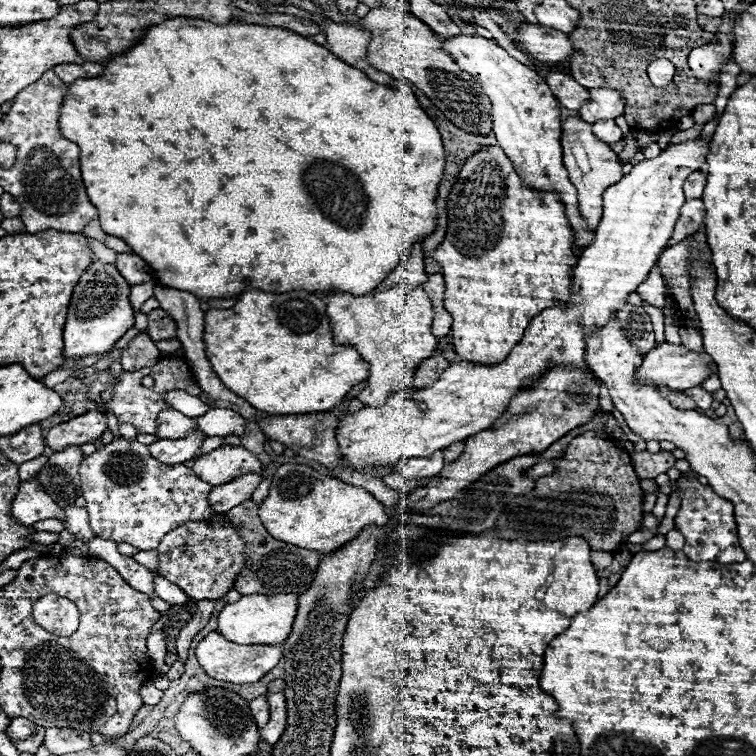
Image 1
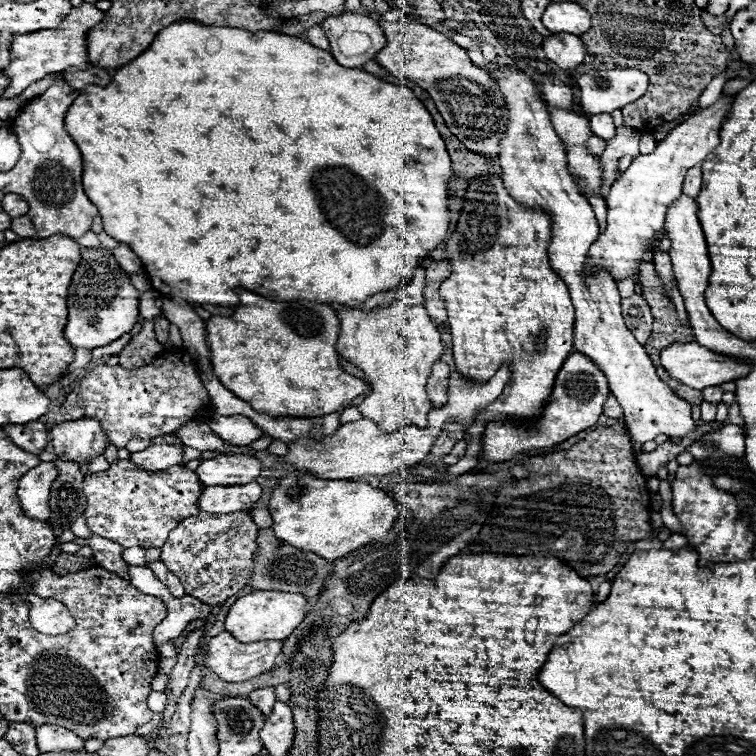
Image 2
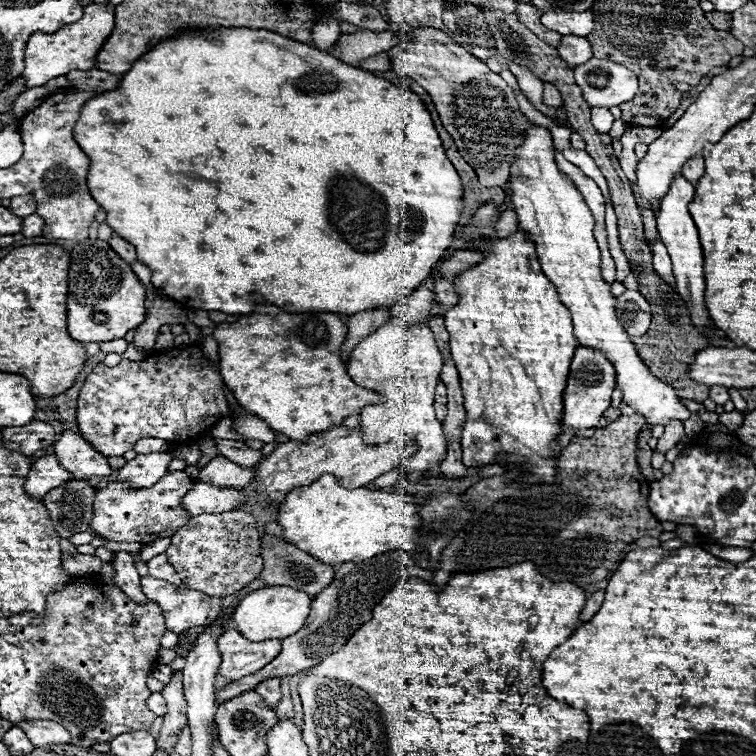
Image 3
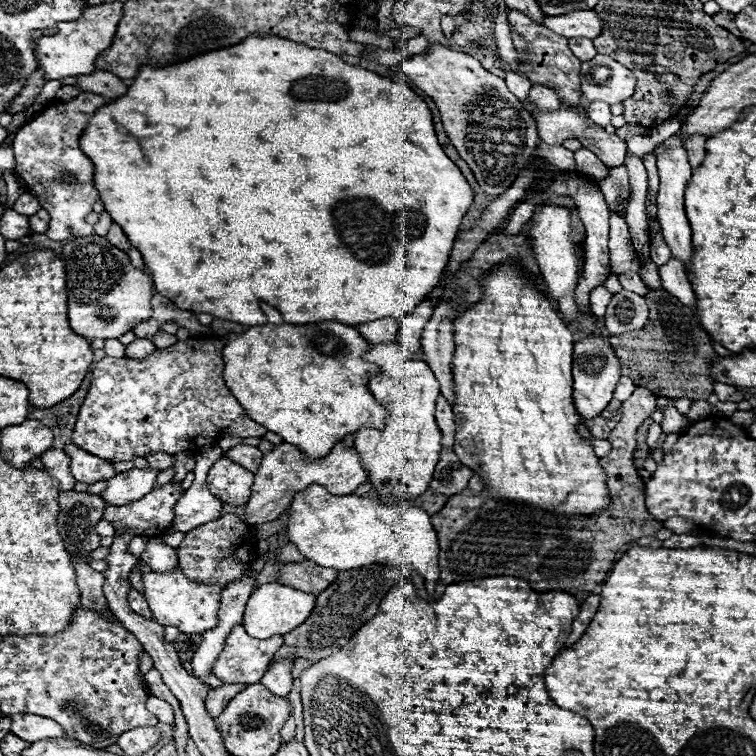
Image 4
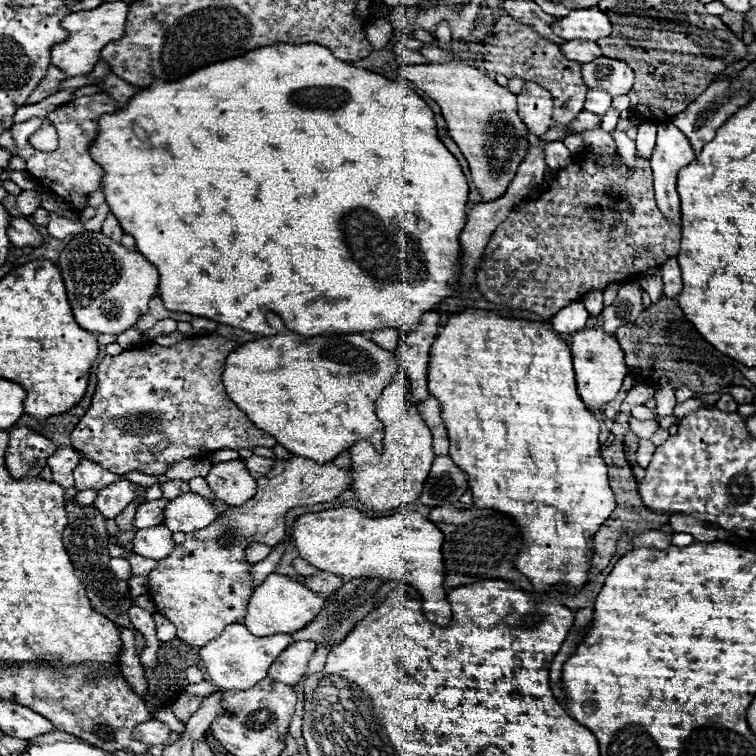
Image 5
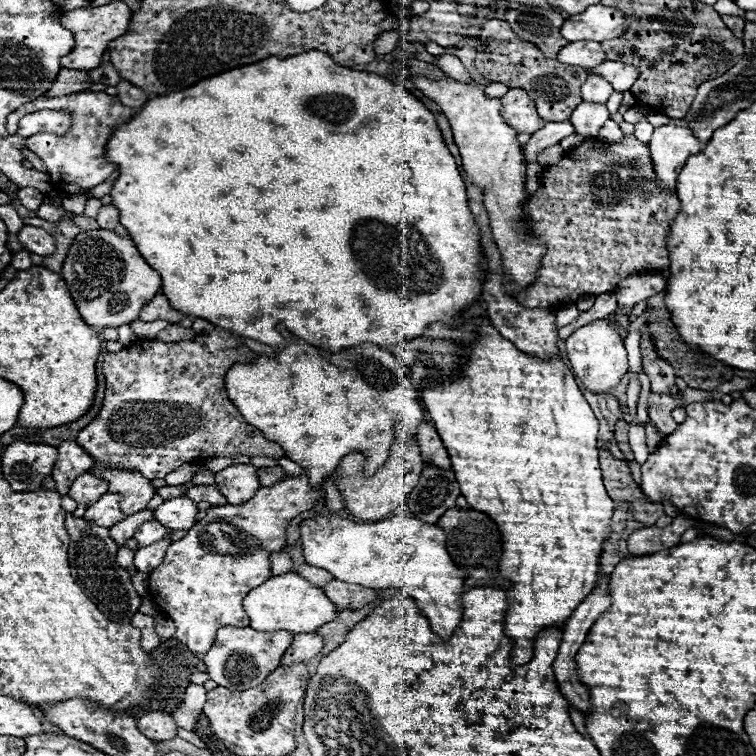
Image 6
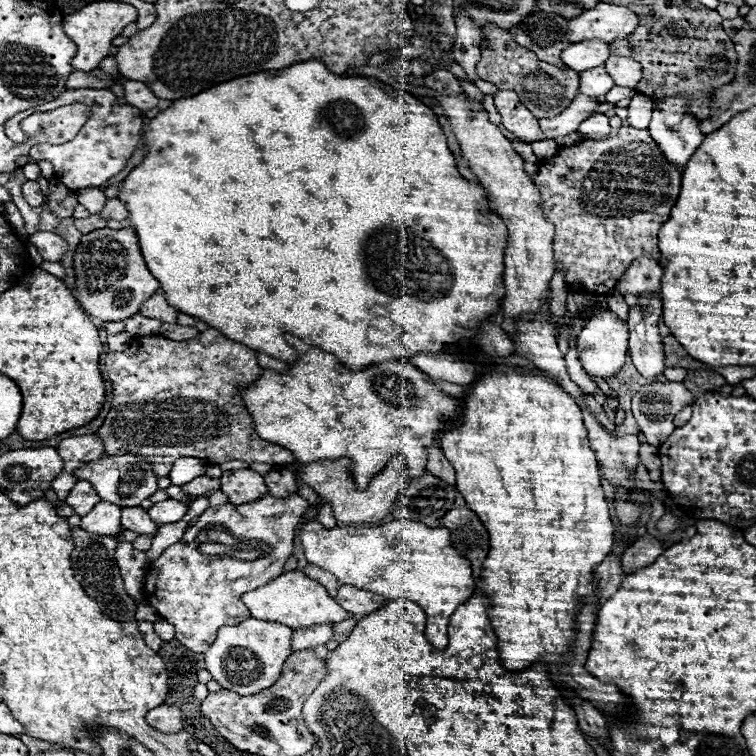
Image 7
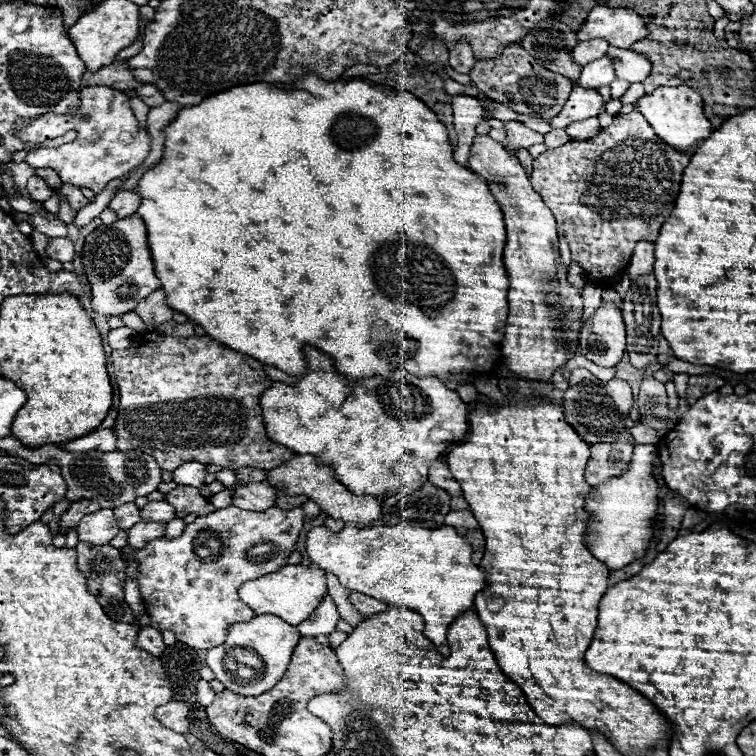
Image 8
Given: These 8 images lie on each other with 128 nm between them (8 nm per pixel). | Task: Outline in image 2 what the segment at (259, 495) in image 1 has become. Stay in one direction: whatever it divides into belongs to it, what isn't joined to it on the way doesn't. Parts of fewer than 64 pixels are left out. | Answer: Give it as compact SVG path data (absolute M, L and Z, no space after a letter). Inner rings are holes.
M266 508L254 510L254 512L252 512L252 518L254 518L254 522L256 522L258 528L270 528L270 526L272 526L272 518L270 518L270 514L268 514Z

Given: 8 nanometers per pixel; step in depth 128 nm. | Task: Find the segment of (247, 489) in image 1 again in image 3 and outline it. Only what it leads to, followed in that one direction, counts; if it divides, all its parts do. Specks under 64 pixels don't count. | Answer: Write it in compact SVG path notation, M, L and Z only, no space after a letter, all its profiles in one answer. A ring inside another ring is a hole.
M196 480L194 488L182 498L182 508L186 508L188 516L198 514L220 514L230 512L240 502L248 500L248 490L232 490L232 488L216 488L208 486L202 480Z

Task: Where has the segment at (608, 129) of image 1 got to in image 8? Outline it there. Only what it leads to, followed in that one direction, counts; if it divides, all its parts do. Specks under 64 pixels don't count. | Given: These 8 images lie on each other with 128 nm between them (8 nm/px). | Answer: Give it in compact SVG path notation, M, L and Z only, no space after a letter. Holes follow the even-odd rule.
M602 56L602 60L594 60L594 64L586 64L586 68L582 68L580 74L580 86L584 88L598 88L604 84L610 84L616 78L614 74L614 64L610 60L610 56Z

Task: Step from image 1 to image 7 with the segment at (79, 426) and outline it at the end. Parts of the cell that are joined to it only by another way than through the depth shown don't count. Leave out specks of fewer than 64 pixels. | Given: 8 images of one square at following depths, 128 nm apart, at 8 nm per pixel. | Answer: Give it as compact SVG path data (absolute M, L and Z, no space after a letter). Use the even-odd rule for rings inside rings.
M78 482L64 502L74 510L74 514L84 516L86 512L90 512L90 508L94 508L94 504L98 504L98 500L100 498L90 486L90 482Z

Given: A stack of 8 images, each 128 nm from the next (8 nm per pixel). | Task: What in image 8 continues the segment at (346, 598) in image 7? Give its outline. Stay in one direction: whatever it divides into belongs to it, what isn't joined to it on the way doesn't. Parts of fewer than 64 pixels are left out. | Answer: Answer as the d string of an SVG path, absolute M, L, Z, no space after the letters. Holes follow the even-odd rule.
M352 592L350 594L350 602L354 604L354 608L358 612L362 612L364 616L374 616L374 614L380 614L380 612L386 612L390 606L380 602L380 600L374 600L370 596L364 596L364 594L358 594L358 592Z

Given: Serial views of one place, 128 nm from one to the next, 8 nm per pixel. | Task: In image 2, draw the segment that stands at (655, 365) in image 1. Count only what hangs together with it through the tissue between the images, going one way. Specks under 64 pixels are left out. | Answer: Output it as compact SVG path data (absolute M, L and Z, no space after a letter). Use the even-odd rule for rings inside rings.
M696 342L672 344L670 348L662 350L660 362L672 378L676 378L682 384L696 388L696 390L702 390L708 386L720 386L724 382L734 382L734 380L746 376L746 372L750 372L750 364L746 364L744 360L730 360L730 356L718 356L716 352L710 352L708 348L702 348Z

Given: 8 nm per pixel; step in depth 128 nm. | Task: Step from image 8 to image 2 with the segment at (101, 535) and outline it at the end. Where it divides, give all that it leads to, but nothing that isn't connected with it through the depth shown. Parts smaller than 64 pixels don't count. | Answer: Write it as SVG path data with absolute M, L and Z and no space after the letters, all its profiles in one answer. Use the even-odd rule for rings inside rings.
M154 444L144 452L132 454L134 464L144 472L164 472L166 468L182 462L182 446L176 444Z

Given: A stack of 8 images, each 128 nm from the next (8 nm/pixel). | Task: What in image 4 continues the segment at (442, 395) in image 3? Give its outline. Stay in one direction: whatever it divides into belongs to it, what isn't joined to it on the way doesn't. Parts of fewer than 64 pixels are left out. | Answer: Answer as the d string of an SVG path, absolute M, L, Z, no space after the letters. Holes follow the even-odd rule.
M440 394L436 400L436 424L442 432L442 446L452 448L454 444L454 432L456 432L456 424L454 424L454 412L450 408L450 404L446 402L446 398Z

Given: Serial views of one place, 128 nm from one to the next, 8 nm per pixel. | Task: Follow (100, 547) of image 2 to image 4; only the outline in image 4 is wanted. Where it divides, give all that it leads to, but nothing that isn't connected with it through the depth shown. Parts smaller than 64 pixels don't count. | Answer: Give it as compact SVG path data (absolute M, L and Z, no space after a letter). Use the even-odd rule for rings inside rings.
M132 588L130 594L128 594L128 602L130 602L130 608L132 608L138 616L142 616L142 618L146 618L146 620L152 618L152 612L150 612L150 608L148 608L144 596L142 596L140 592L136 592L134 588Z

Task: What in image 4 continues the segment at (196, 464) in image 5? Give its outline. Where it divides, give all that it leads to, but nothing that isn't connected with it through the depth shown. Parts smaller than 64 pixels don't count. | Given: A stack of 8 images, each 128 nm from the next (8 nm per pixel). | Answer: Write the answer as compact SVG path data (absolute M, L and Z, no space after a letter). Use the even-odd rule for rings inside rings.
M158 452L158 454L146 456L146 460L148 460L148 464L150 464L154 470L158 470L158 472L168 470L168 468L174 468L174 456L172 456L172 454Z

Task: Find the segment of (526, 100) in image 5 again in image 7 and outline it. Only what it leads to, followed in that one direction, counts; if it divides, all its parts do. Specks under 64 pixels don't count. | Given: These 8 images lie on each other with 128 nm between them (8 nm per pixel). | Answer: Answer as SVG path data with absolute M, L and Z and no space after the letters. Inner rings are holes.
M506 90L496 92L494 104L502 116L502 126L506 130L510 130L516 138L520 138L522 142L528 142L528 144L544 140L538 120L520 104L520 100L514 92L506 92Z

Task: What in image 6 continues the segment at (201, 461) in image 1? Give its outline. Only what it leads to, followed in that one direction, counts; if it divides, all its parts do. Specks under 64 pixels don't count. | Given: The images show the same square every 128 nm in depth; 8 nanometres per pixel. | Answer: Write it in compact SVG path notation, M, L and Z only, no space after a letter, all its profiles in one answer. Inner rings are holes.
M236 464L216 474L216 486L228 498L230 504L242 504L258 492L260 482L252 464Z

